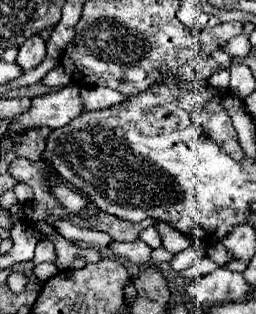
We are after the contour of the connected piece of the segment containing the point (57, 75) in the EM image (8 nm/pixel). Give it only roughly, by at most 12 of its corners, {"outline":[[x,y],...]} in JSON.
{"outline":[[60,66],[42,78],[42,84],[58,88],[70,84]]}

